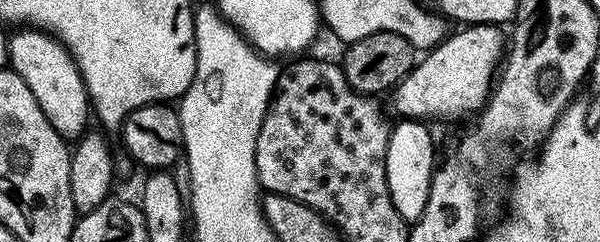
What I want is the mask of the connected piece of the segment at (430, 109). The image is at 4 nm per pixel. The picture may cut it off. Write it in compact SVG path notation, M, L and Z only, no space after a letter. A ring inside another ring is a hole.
M465 25L460 31L449 33L440 45L427 51L413 66L408 75L395 87L391 95L392 106L404 120L429 120L428 118L456 118L470 110L479 111L487 102L498 74L498 67L506 53L506 34L499 25Z

